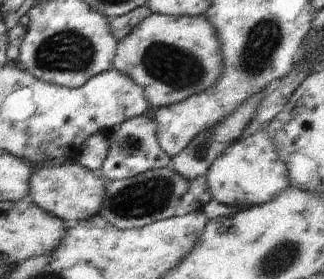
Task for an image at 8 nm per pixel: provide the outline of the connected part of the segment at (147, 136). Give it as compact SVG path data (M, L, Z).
M149 114L125 120L120 124L120 130L112 136L103 165L98 170L99 175L107 182L127 179L143 172L171 166L172 157L168 156L159 145L157 139L157 124Z

